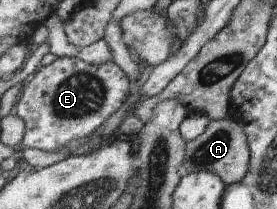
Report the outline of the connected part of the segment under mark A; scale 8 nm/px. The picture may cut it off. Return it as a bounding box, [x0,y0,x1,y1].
[181,117,251,186]

